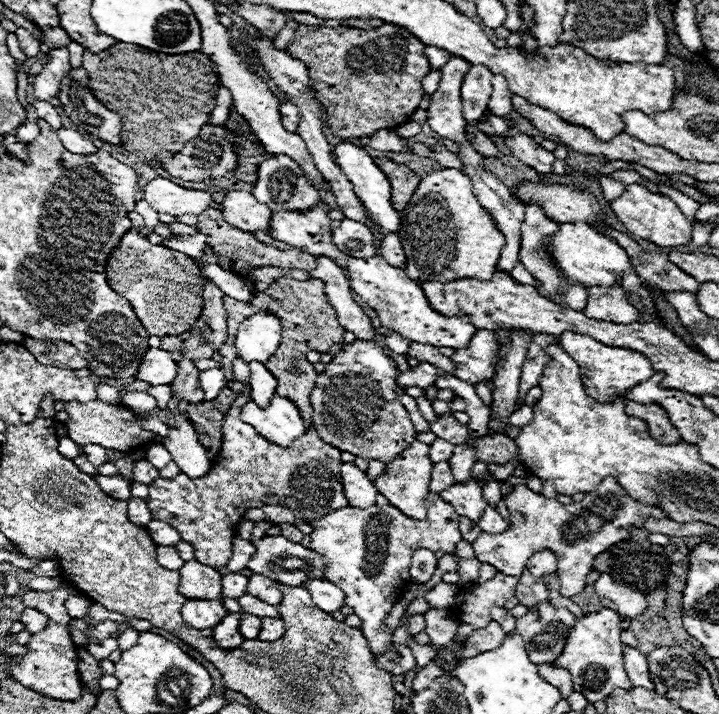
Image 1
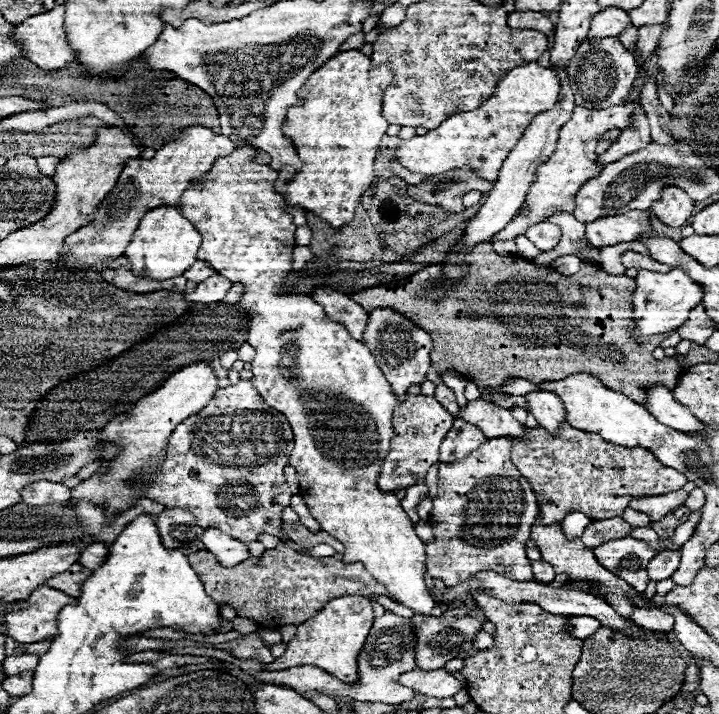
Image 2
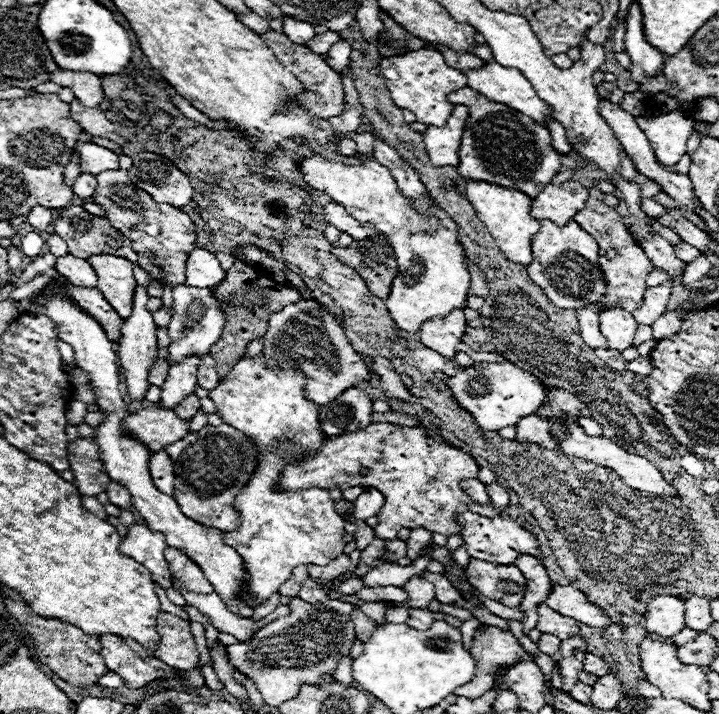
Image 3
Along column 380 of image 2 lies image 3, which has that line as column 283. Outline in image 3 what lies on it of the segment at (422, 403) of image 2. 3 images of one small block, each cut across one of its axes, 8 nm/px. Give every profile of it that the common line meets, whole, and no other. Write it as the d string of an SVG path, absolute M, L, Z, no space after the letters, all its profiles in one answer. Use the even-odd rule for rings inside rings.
M378 422L378 424L370 424L368 428L364 430L356 430L356 432L346 432L346 434L340 434L340 436L324 436L324 444L320 448L318 454L302 460L302 462L294 462L294 464L286 464L286 468L280 472L280 478L278 478L278 484L276 488L280 490L306 490L306 488L326 488L326 490L346 490L350 486L370 486L370 488L376 488L384 494L386 498L386 504L382 506L382 510L378 512L378 526L374 528L376 536L382 538L382 540L392 540L398 536L398 530L400 528L426 528L430 532L438 532L438 534L444 534L444 536L452 536L452 534L458 534L460 532L460 524L458 524L458 514L466 512L468 510L468 504L470 504L470 498L466 496L466 492L460 488L460 480L470 480L470 478L478 478L478 464L476 460L464 452L462 448L456 448L456 446L448 446L448 444L438 444L434 438L430 438L428 430L424 426L416 426L416 428L406 428L406 426L396 426L396 424L388 424L388 422Z

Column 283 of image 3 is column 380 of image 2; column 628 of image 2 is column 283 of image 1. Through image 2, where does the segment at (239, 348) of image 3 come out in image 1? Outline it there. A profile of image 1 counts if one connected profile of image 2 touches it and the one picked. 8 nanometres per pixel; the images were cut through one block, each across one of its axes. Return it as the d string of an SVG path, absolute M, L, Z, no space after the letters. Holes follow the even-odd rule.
M278 278L266 292L254 294L250 304L244 304L244 302L234 300L234 298L224 300L226 302L224 306L226 306L226 312L228 312L228 318L226 318L228 320L228 338L236 336L238 324L258 310L276 312L276 316L280 318L280 322L282 322L282 344L278 346L278 352L274 352L274 356L270 356L270 360L264 365L278 380L276 394L286 396L288 400L294 400L294 404L302 412L302 420L304 420L306 428L312 428L310 392L312 392L312 388L316 384L316 376L318 376L314 366L306 360L306 352L310 352L310 350L328 352L332 344L344 342L342 340L344 328L338 322L336 310L326 300L324 288L326 288L324 282L316 280L316 278L306 280L306 282L300 282L300 280L294 280L294 278Z

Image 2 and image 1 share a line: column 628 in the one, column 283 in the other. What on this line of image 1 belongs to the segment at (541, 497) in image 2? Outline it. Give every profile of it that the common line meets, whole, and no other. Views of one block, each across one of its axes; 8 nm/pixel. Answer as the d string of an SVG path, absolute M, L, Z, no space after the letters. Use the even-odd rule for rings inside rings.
M242 394L232 402L232 406L224 418L222 448L220 448L218 458L216 458L218 464L214 464L206 476L202 476L200 480L192 480L180 472L178 476L170 478L170 480L158 478L152 484L148 484L146 502L148 502L148 508L152 512L152 520L160 520L160 522L166 522L172 528L176 528L180 538L184 542L192 544L196 560L202 564L210 564L212 568L224 568L228 564L228 560L232 556L232 538L238 532L238 524L240 524L244 512L248 508L260 508L264 504L262 496L266 492L280 496L284 506L288 510L294 510L292 514L304 522L310 522L316 516L322 516L326 512L348 506L348 500L346 500L344 490L342 490L342 478L340 478L340 466L342 466L340 454L342 452L338 448L326 444L322 438L318 438L316 430L308 430L304 436L300 436L288 448L266 442L250 424L244 424L238 418L242 406L248 400L250 400L250 394Z

